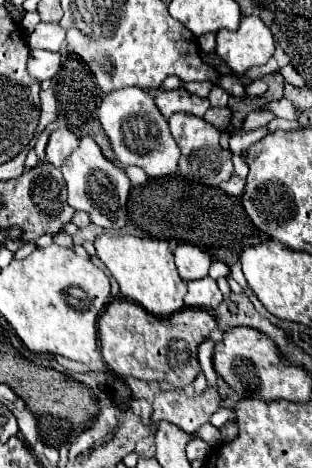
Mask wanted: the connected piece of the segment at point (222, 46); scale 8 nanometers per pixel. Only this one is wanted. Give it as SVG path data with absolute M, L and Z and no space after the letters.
M244 16L240 20L240 28L230 32L230 30L218 30L216 32L216 54L232 68L234 74L244 74L248 68L252 66L262 66L268 62L268 58L274 54L274 38L272 38L272 32L266 28L266 24L262 24L262 20L258 20L258 16Z

